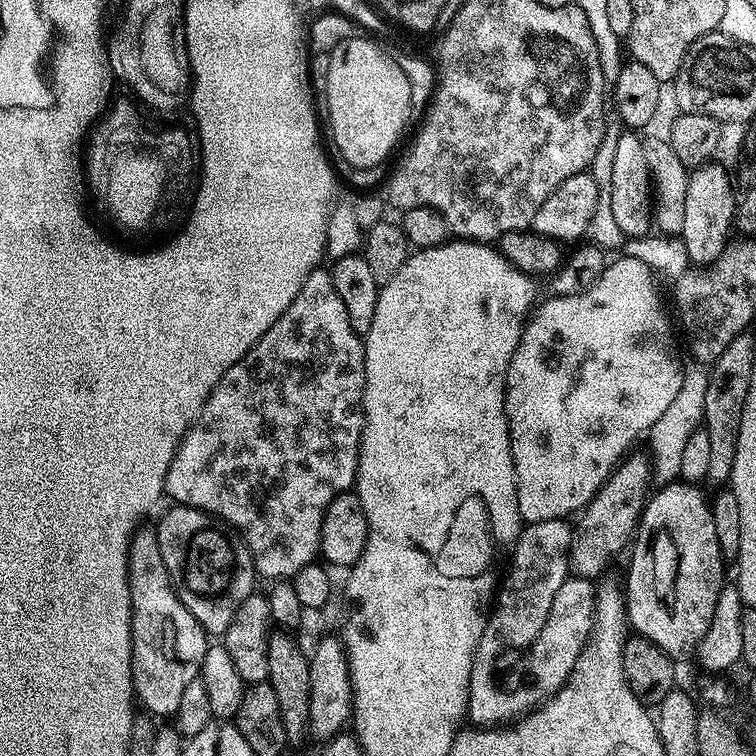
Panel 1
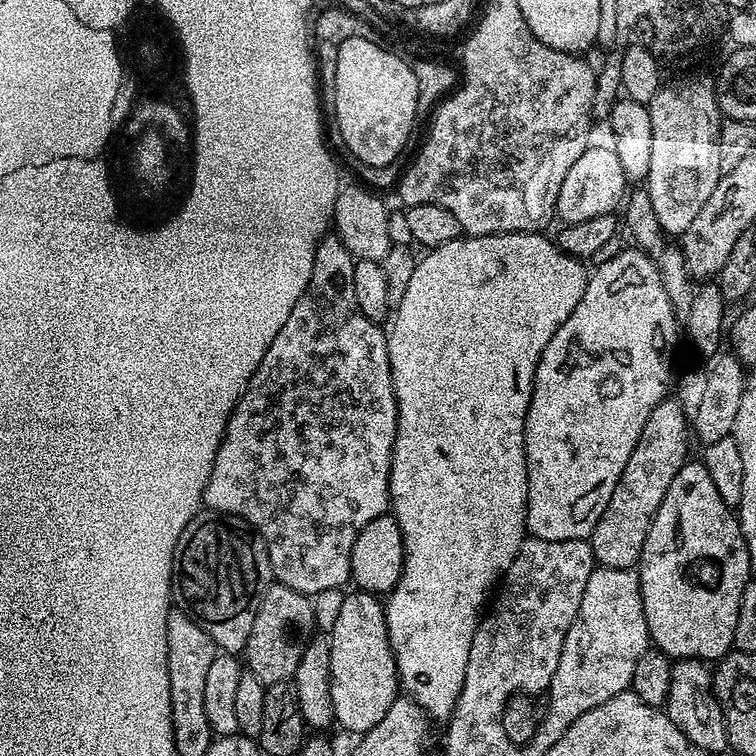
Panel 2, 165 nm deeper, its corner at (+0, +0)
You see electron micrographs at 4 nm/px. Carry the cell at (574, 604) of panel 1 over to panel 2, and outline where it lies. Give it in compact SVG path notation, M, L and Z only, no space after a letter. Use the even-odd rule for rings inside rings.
M596 566L586 583L576 620L565 636L558 668L546 691L548 713L543 713L536 729L536 748L550 750L586 710L594 710L594 706L602 706L602 702L619 692L629 691L634 666L638 666L638 658L649 648L648 619L642 604L639 571Z

